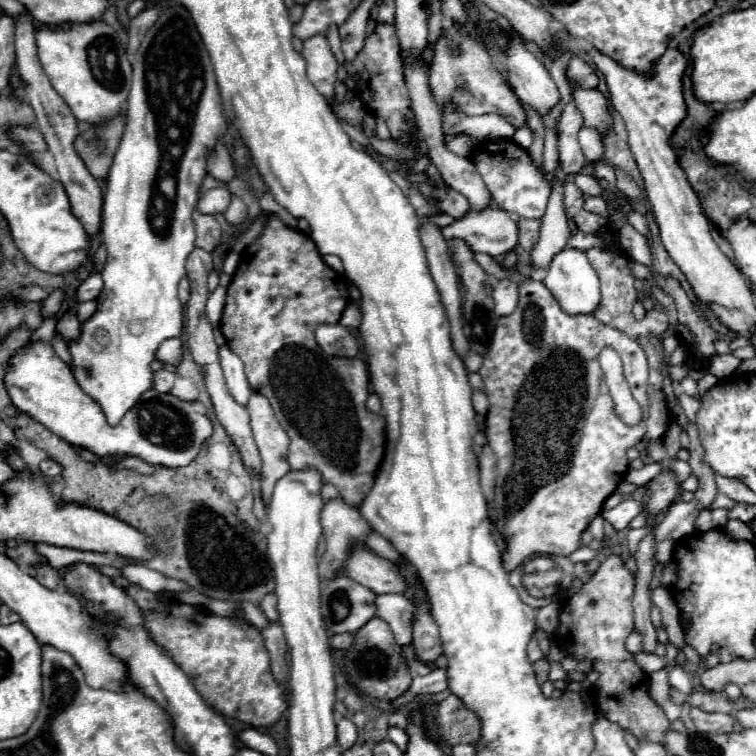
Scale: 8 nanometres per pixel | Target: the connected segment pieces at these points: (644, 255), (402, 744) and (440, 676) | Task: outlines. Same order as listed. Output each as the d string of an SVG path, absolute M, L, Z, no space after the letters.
M629 223L621 227L621 247L639 263L651 267L651 251L647 245L647 239Z
M390 727L388 729L388 739L395 743L403 752L407 749L408 736L404 730L398 727Z
M433 669L429 675L425 677L415 677L407 695L399 697L393 701L395 707L407 705L409 701L413 701L413 697L417 695L431 695L431 693L441 693L447 689L447 671L445 669Z

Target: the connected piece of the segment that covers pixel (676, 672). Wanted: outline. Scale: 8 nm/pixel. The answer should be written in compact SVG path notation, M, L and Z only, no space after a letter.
M674 665L669 671L670 685L686 695L691 695L693 691L691 680L692 676L685 665Z

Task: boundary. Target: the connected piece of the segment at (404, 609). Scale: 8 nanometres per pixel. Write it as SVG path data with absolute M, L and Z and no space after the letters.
M377 595L377 615L391 625L395 641L405 647L413 641L415 603L407 595Z

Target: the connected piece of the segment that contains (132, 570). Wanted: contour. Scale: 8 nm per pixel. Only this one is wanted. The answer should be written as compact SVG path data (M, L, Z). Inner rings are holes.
M125 565L121 567L121 575L135 585L141 585L147 591L183 591L183 589L191 589L183 583L179 583L177 579L167 579L165 575L159 575L153 569L147 569L145 565Z

